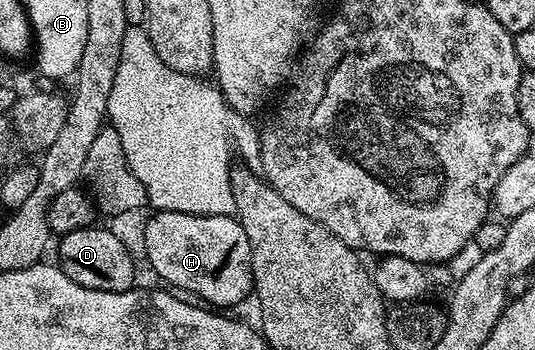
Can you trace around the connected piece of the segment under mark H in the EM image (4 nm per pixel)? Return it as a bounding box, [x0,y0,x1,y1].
[143,211,255,310]

